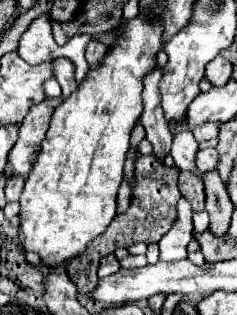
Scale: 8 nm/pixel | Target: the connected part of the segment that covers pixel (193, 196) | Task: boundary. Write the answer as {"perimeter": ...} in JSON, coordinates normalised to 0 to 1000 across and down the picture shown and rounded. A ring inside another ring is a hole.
{"perimeter":[[[764,543],[755,549],[755,606],[814,651],[823,676],[865,663],[865,606],[857,606],[857,581],[831,556],[814,556],[797,543]]]}

